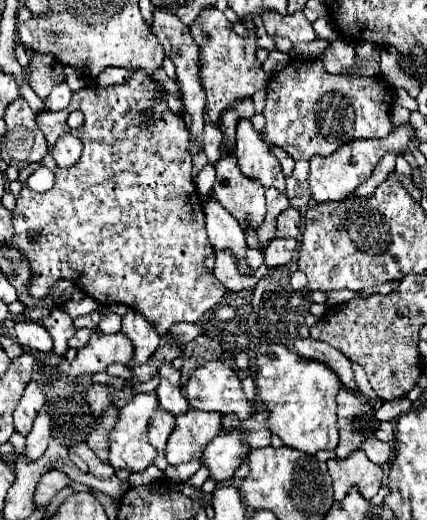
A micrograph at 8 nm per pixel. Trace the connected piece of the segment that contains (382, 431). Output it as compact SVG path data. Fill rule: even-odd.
M381 423L375 431L377 439L385 441L385 443L395 443L395 433L393 433L393 425L391 423Z

